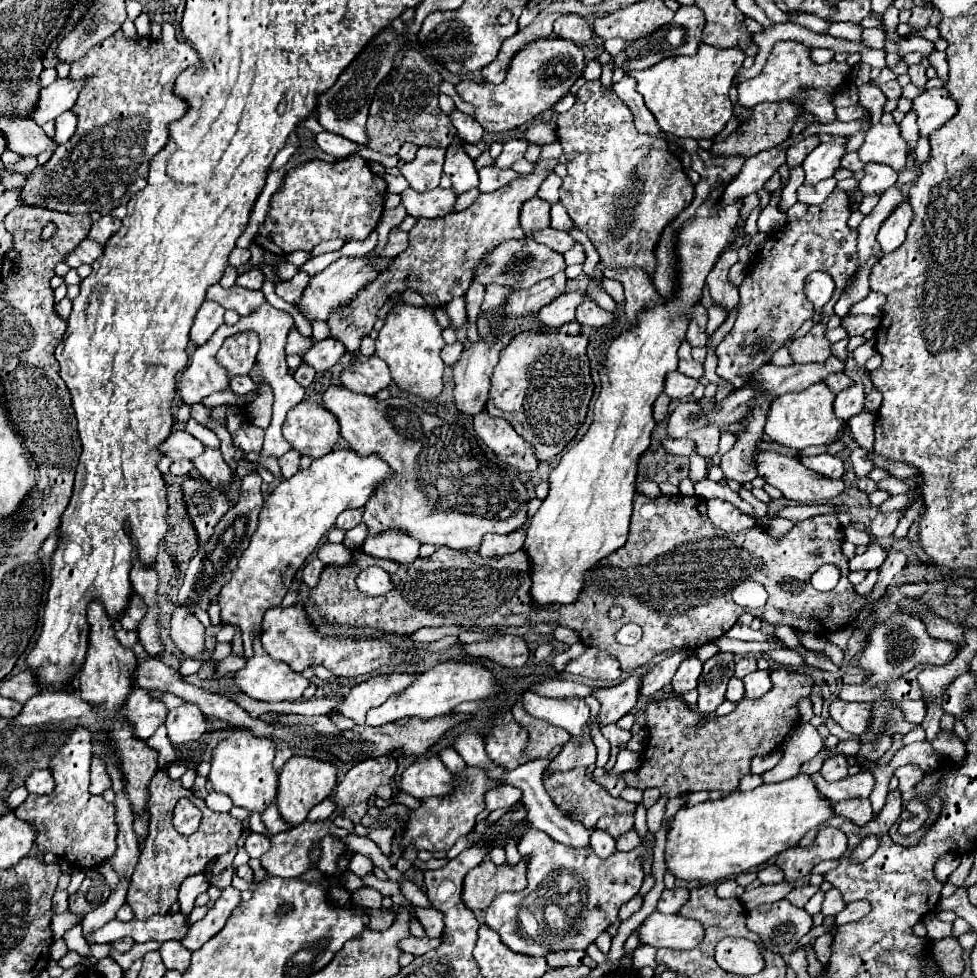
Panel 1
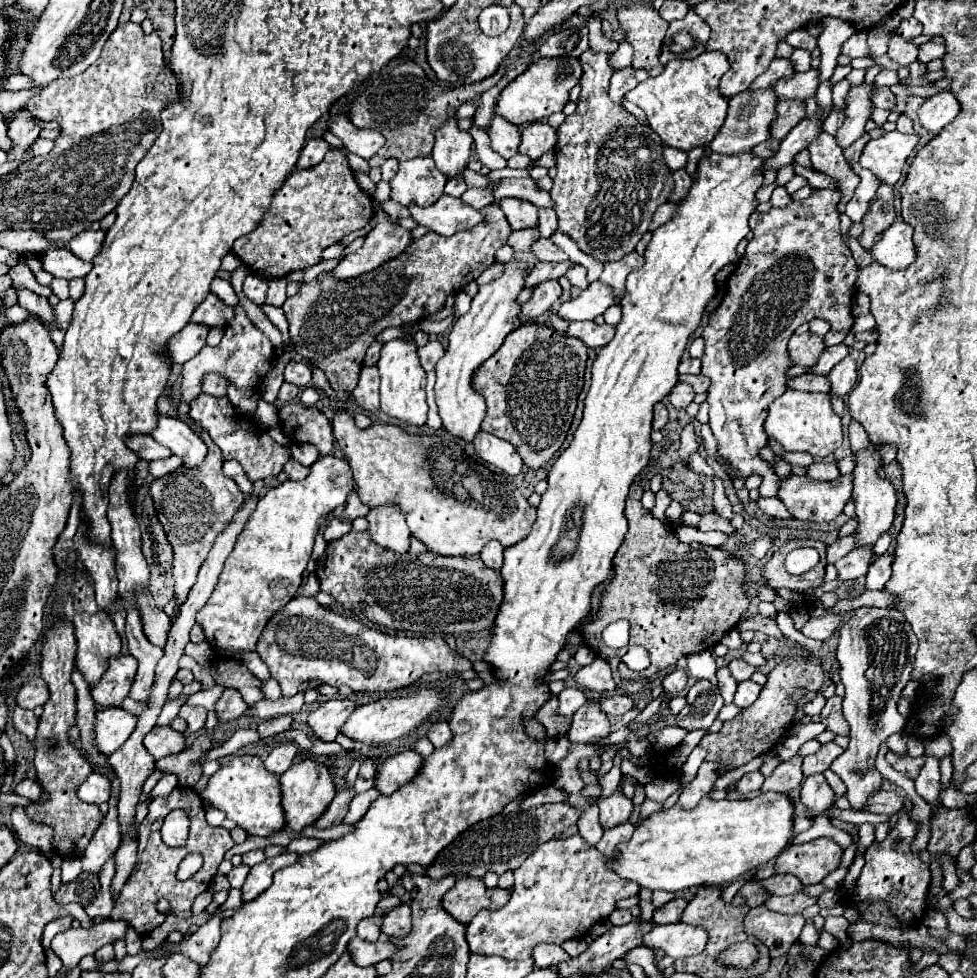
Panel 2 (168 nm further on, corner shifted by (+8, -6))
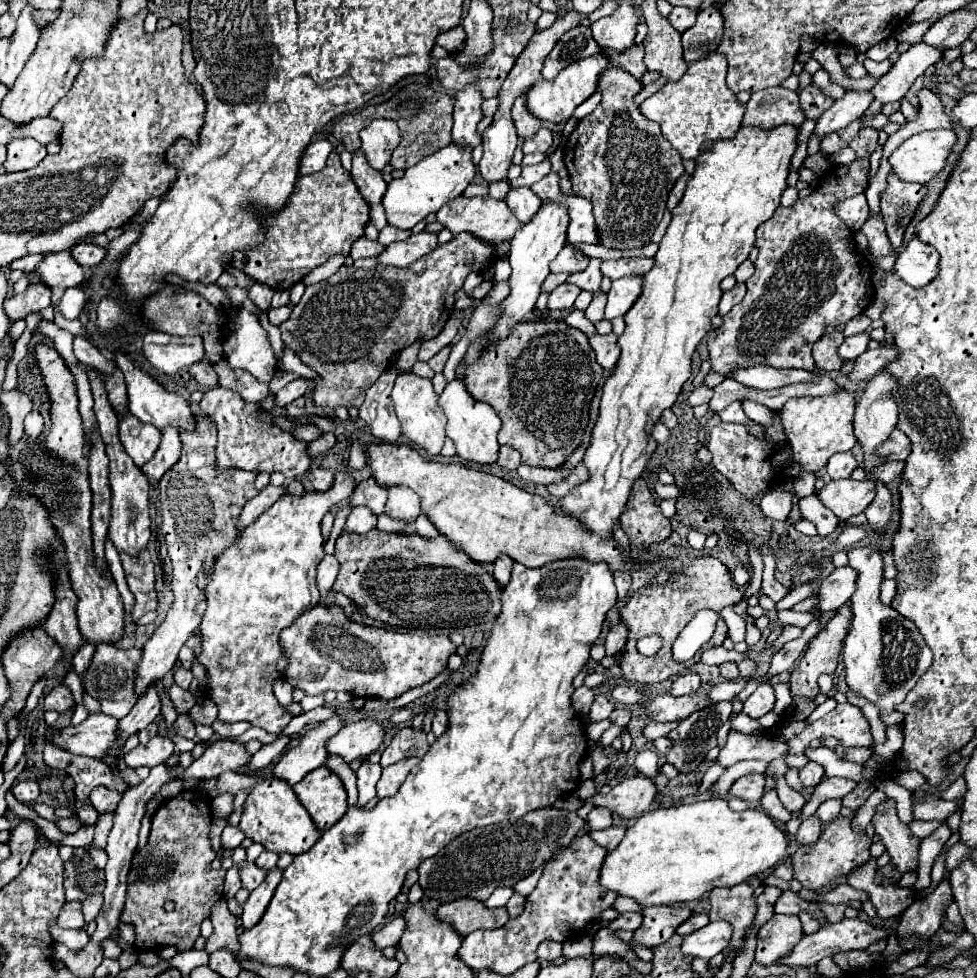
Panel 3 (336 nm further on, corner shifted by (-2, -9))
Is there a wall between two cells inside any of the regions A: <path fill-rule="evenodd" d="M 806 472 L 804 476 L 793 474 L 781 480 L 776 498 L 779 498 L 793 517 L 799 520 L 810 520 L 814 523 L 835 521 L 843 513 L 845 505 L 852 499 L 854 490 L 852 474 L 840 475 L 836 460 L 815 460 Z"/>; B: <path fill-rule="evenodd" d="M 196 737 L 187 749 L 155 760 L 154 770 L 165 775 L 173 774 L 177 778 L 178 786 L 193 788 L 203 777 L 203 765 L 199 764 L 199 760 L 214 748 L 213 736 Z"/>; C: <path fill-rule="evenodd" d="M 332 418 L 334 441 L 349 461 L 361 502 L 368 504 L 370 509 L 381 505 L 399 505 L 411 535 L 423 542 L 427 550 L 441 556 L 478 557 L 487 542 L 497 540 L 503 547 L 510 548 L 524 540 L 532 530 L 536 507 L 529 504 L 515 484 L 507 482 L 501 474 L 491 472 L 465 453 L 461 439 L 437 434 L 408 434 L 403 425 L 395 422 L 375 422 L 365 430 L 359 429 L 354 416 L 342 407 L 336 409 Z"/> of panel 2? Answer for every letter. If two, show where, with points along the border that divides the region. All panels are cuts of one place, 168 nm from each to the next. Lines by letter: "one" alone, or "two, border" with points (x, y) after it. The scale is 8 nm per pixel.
A: two, border (839, 474), (832, 480), (815, 479), (806, 475)
B: one
C: one

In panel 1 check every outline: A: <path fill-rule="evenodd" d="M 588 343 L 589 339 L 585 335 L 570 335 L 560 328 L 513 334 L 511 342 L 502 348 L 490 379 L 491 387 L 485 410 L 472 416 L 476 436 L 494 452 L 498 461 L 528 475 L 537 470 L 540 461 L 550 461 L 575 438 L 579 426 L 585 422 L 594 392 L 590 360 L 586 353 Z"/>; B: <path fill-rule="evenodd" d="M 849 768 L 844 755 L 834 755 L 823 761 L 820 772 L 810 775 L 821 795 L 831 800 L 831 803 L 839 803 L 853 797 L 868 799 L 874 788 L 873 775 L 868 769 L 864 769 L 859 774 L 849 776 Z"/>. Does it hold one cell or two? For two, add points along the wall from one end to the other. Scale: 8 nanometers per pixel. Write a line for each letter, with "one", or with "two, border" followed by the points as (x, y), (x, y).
A: two, border (485, 410), (493, 416), (501, 416), (531, 445), (534, 455), (540, 460)
B: two, border (820, 772), (829, 781), (835, 781), (848, 775)

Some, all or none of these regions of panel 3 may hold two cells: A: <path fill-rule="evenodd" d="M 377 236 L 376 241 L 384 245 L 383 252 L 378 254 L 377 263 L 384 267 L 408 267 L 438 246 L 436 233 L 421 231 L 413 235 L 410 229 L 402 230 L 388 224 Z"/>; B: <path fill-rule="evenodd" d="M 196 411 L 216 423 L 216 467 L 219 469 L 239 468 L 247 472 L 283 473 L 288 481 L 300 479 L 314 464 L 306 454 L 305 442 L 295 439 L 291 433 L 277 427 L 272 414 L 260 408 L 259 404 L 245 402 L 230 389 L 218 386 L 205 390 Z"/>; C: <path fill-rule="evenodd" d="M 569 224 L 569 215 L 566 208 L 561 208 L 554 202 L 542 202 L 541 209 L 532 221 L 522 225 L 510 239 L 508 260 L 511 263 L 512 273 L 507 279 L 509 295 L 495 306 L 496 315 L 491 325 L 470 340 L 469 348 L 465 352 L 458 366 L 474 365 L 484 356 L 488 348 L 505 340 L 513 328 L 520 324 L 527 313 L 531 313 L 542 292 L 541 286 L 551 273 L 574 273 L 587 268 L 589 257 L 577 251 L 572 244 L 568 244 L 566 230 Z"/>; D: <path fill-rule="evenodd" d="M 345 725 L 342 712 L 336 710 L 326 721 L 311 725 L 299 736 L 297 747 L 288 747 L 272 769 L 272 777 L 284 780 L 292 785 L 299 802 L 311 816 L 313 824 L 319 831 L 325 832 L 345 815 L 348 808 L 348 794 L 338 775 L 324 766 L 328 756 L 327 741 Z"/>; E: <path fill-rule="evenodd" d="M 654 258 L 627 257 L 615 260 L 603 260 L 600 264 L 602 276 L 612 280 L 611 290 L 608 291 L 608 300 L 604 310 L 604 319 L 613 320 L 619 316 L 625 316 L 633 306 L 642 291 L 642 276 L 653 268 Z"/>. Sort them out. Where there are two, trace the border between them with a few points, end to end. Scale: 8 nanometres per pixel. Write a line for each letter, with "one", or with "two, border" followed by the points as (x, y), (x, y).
A: two, border (411, 234), (403, 240), (390, 242), (384, 247)
B: one
C: two, border (567, 244), (549, 264), (551, 272)
D: two, border (323, 765), (321, 764), (310, 770), (292, 785)
E: two, border (641, 276), (622, 276), (612, 280)

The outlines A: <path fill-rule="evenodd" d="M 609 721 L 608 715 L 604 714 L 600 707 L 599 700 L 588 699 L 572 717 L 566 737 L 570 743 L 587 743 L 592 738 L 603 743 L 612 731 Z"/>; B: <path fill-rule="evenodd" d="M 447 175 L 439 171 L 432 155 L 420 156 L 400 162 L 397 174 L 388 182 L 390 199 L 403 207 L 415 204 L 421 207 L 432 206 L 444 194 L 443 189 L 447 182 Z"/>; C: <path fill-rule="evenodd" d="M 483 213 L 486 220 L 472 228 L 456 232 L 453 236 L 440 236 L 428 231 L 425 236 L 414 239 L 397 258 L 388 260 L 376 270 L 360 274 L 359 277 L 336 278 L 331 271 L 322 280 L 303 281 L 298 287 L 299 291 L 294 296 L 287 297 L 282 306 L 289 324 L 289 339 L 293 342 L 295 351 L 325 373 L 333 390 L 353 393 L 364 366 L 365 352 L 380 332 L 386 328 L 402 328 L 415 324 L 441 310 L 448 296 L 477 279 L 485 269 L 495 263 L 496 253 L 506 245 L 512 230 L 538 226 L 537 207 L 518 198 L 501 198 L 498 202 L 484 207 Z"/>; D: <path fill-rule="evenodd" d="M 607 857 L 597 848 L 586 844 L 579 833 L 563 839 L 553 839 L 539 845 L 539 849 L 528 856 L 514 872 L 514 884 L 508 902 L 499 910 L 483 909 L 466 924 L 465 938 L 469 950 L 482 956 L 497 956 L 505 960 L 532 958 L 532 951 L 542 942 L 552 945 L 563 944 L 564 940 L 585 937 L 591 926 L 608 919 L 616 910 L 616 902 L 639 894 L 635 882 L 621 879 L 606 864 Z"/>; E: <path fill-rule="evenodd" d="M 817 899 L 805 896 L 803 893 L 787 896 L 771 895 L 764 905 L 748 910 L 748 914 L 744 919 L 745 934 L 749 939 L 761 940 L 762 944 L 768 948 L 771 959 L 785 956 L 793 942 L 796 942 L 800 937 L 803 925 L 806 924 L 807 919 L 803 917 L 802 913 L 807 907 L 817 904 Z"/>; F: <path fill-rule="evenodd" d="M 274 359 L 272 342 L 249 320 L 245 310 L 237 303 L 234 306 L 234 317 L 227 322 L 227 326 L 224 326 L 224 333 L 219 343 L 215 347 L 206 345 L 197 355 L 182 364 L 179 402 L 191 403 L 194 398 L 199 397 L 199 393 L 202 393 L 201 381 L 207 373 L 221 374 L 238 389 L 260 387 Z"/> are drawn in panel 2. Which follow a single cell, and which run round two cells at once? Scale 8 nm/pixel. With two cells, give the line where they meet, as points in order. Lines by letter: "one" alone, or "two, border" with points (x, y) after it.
A: one
B: one
C: two, border (497, 202), (498, 207), (504, 213), (506, 221), (512, 229)
D: one
E: two, border (764, 904), (766, 907), (780, 913), (787, 913), (789, 915), (801, 914)
F: one

